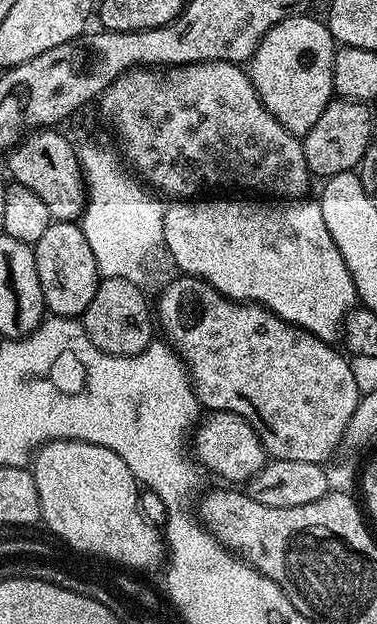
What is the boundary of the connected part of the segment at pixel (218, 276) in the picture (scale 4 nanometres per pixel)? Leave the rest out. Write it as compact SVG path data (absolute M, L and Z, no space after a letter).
M213 197L210 201L197 201L198 199L177 199L165 205L163 215L163 246L164 252L173 256L173 261L178 265L180 272L187 277L200 277L215 291L219 291L224 297L230 297L232 301L256 303L279 315L281 319L306 329L311 335L315 335L320 341L336 342L342 336L347 315L358 304L357 288L351 279L351 271L347 271L347 263L343 263L343 255L339 255L339 247L335 247L335 239L331 239L331 231L327 231L327 223L323 223L323 211L320 200L310 199L294 201L285 199L273 199L277 201L240 201L237 197Z

